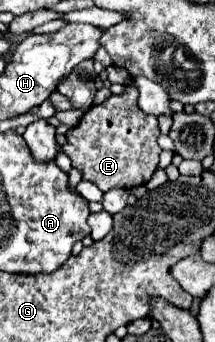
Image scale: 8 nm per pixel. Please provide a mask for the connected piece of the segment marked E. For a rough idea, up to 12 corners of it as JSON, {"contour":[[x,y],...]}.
{"contour":[[136,83],[90,107],[60,147],[100,191],[150,181],[158,119]]}

